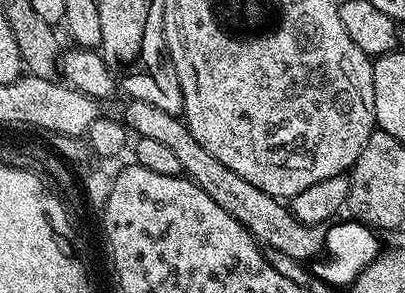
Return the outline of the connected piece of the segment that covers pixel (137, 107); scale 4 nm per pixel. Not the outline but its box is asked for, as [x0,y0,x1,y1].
[121,98,328,264]

